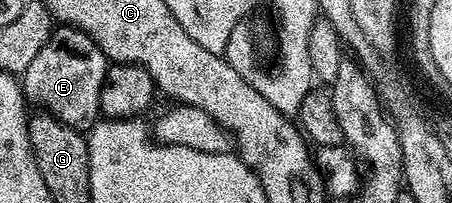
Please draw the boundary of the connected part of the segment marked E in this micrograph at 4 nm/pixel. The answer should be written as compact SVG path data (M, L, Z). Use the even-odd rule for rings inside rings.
M58 26L51 32L48 42L44 42L40 54L32 58L28 70L21 73L20 83L27 101L34 103L35 100L39 109L68 126L81 129L82 124L89 125L99 119L100 86L107 67L106 55L88 34L79 28Z

